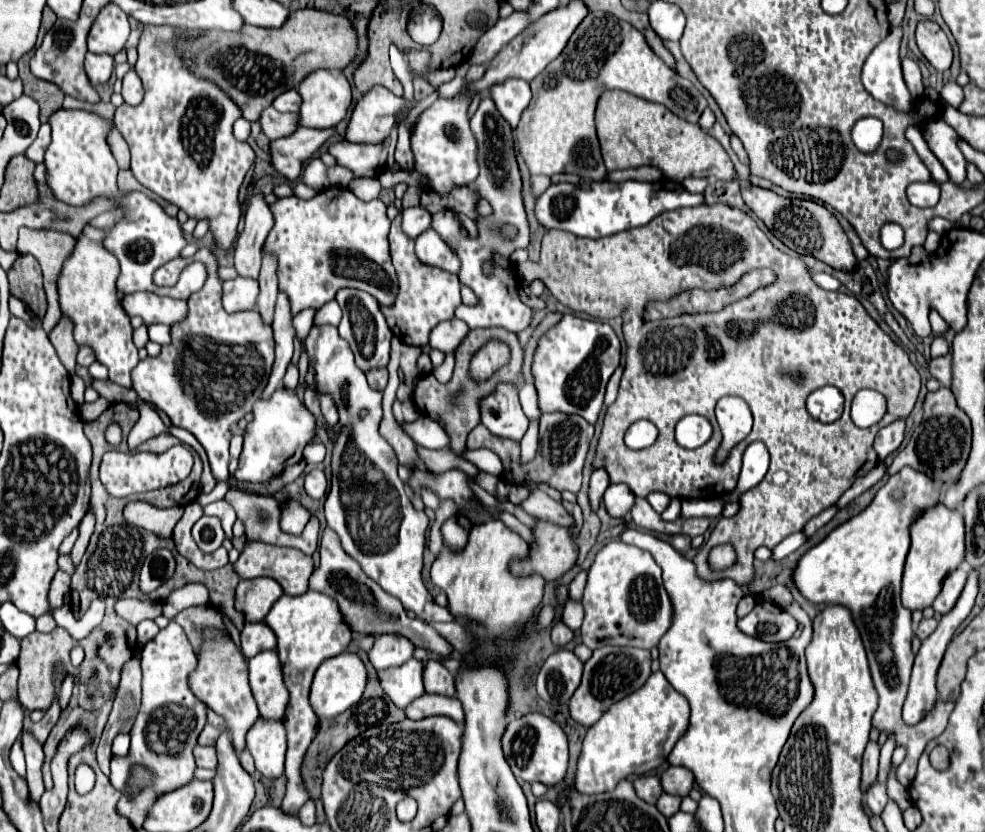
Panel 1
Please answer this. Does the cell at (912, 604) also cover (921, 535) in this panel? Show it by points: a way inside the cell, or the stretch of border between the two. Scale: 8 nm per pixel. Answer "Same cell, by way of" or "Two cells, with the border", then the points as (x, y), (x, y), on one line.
Same cell, by way of (912, 602), (917, 586)

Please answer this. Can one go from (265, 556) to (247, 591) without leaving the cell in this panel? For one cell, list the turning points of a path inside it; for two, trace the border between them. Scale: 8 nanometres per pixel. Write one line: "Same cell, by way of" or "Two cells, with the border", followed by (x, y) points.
Two cells, with the border (241, 579), (273, 578), (282, 586), (283, 594)

